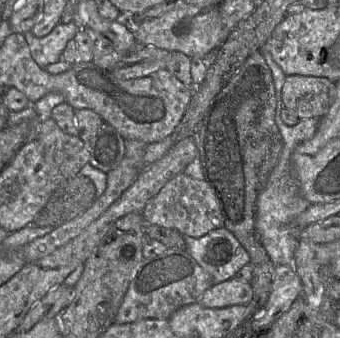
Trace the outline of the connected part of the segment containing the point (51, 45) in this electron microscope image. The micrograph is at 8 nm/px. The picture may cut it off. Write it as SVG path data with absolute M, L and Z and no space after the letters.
M59 22L53 30L44 37L36 37L31 31L24 33L32 58L39 67L57 63L68 41L74 39L79 31L78 26L72 22L63 24Z

